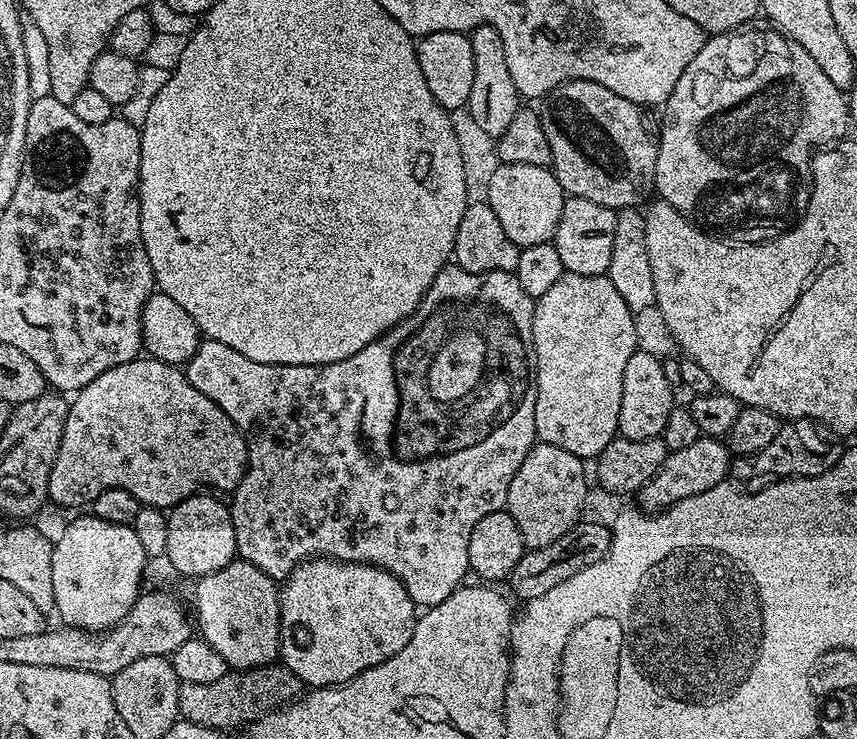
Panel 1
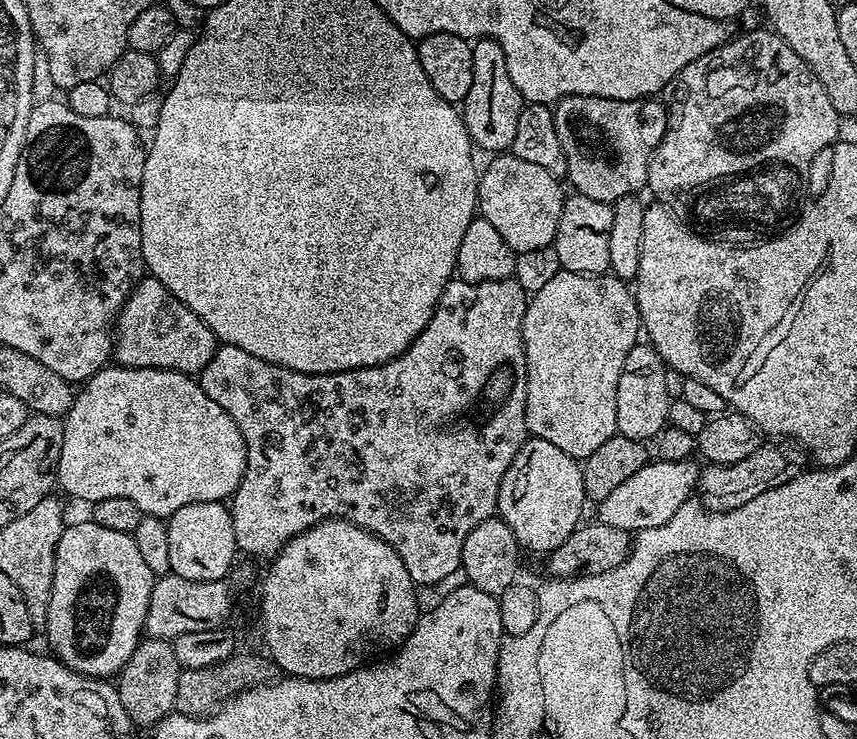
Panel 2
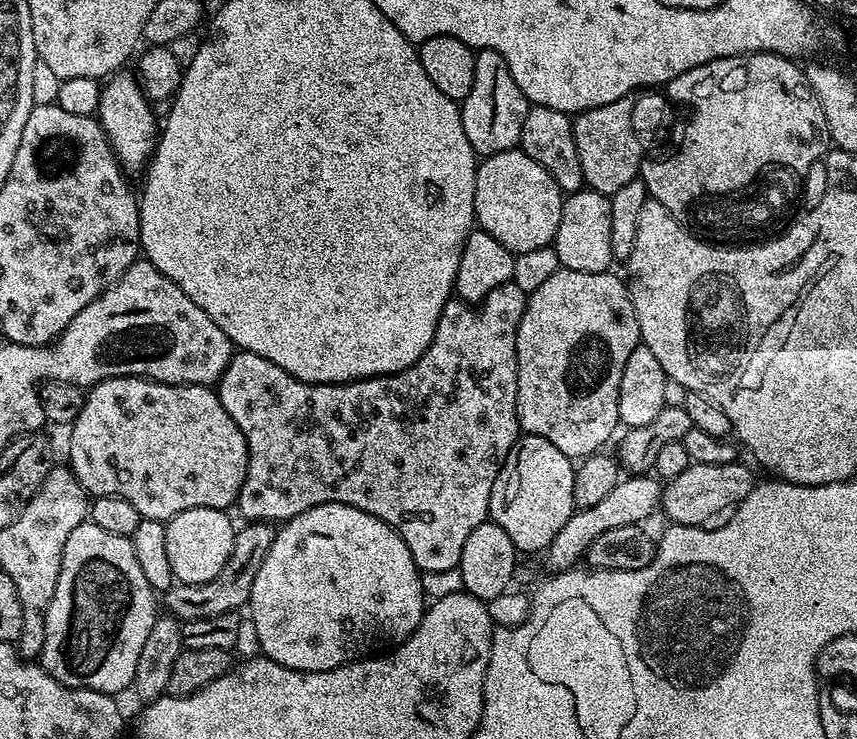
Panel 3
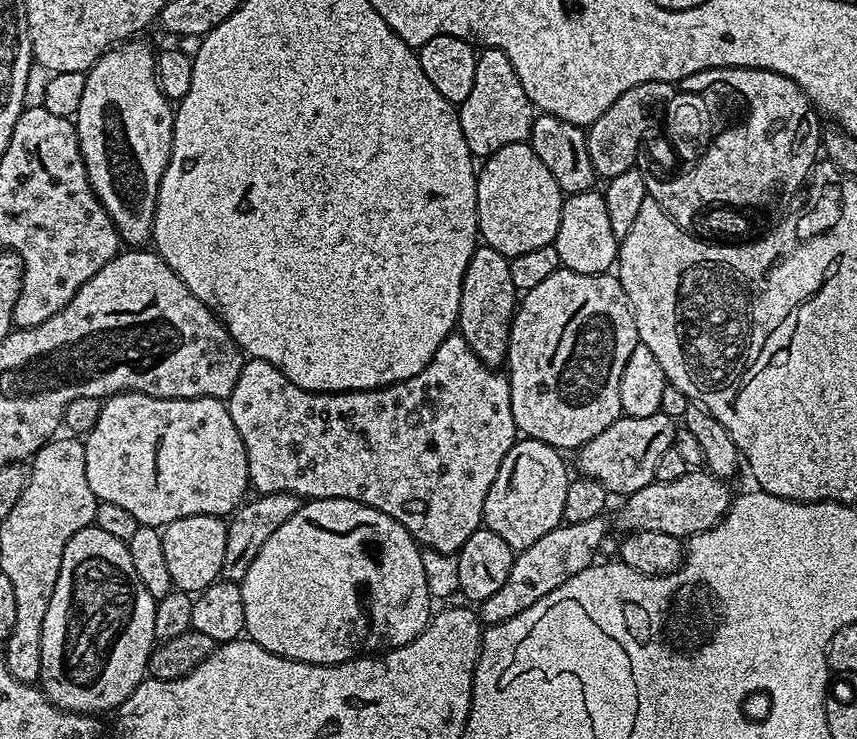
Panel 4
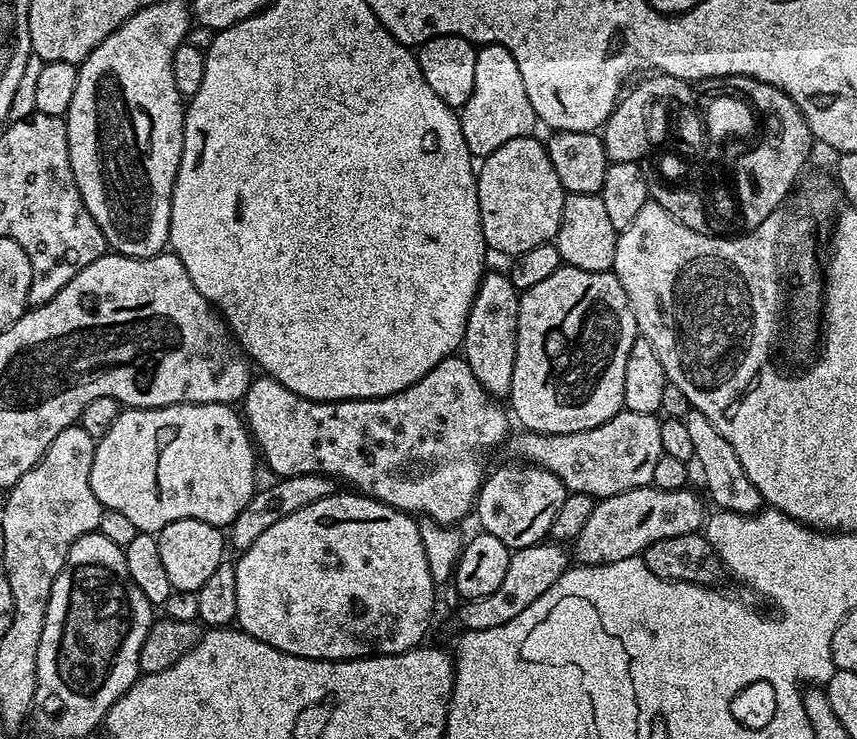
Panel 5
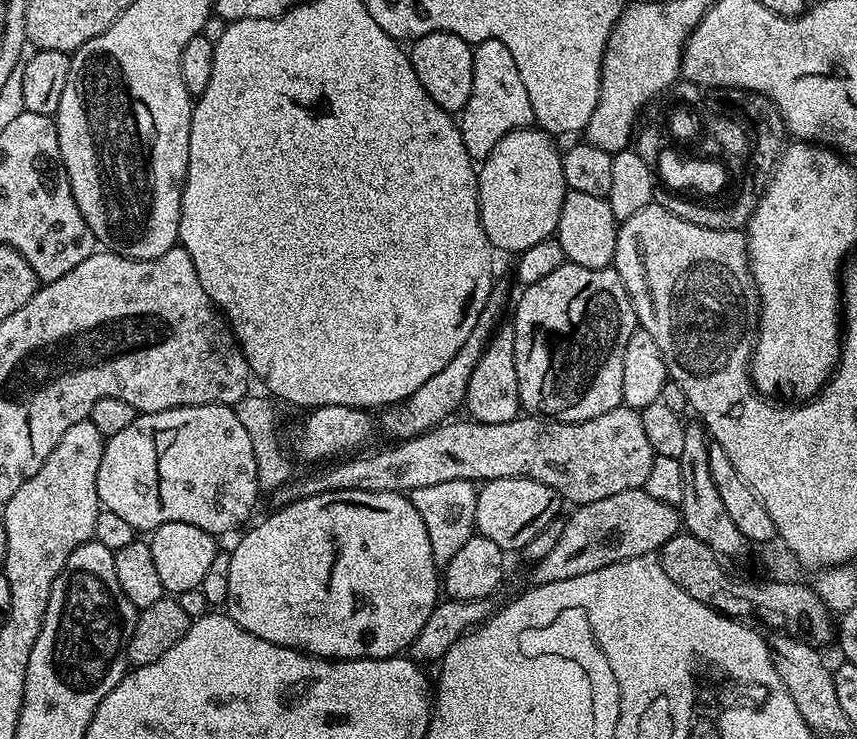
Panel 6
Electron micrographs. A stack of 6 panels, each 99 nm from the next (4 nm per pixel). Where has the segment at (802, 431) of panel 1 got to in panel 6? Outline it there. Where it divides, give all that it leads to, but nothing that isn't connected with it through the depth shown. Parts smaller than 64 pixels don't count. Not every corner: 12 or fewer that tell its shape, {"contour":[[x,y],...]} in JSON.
{"contour":[[643,488],[579,505],[531,569],[566,582],[659,553],[677,505]]}

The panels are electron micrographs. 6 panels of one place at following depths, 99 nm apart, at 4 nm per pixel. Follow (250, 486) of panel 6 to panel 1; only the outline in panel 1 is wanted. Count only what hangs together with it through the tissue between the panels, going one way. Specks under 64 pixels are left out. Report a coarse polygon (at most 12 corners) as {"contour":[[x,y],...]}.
{"contour":[[177,365],[71,397],[48,500],[231,493],[247,439]]}

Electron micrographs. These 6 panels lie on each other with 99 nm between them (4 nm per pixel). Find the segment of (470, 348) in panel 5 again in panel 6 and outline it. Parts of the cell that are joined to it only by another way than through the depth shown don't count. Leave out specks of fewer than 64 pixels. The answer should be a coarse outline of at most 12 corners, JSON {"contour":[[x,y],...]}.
{"contour":[[514,330],[488,339],[463,407],[477,424],[521,415]]}

